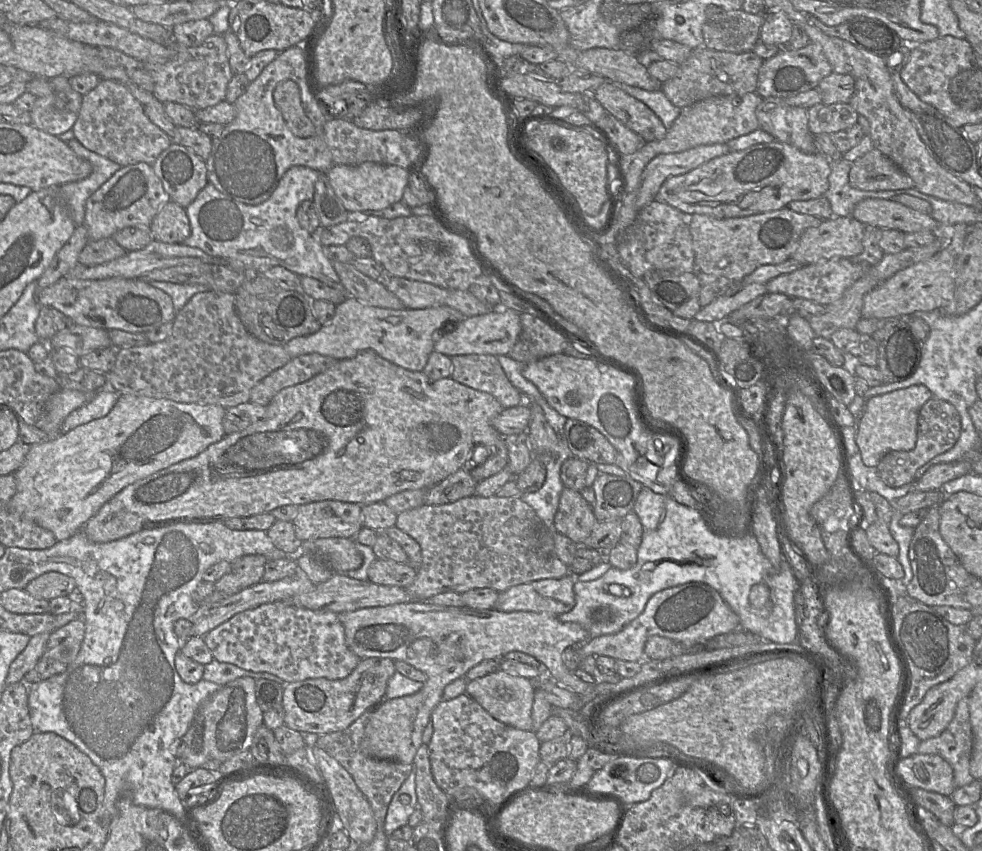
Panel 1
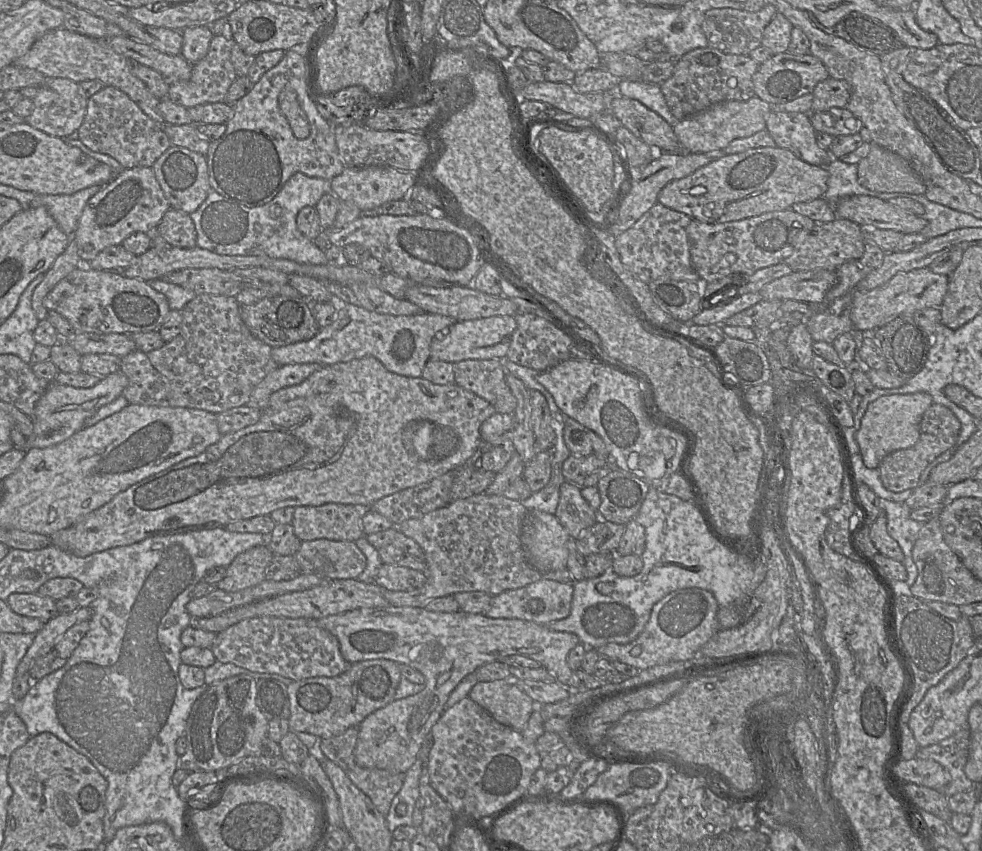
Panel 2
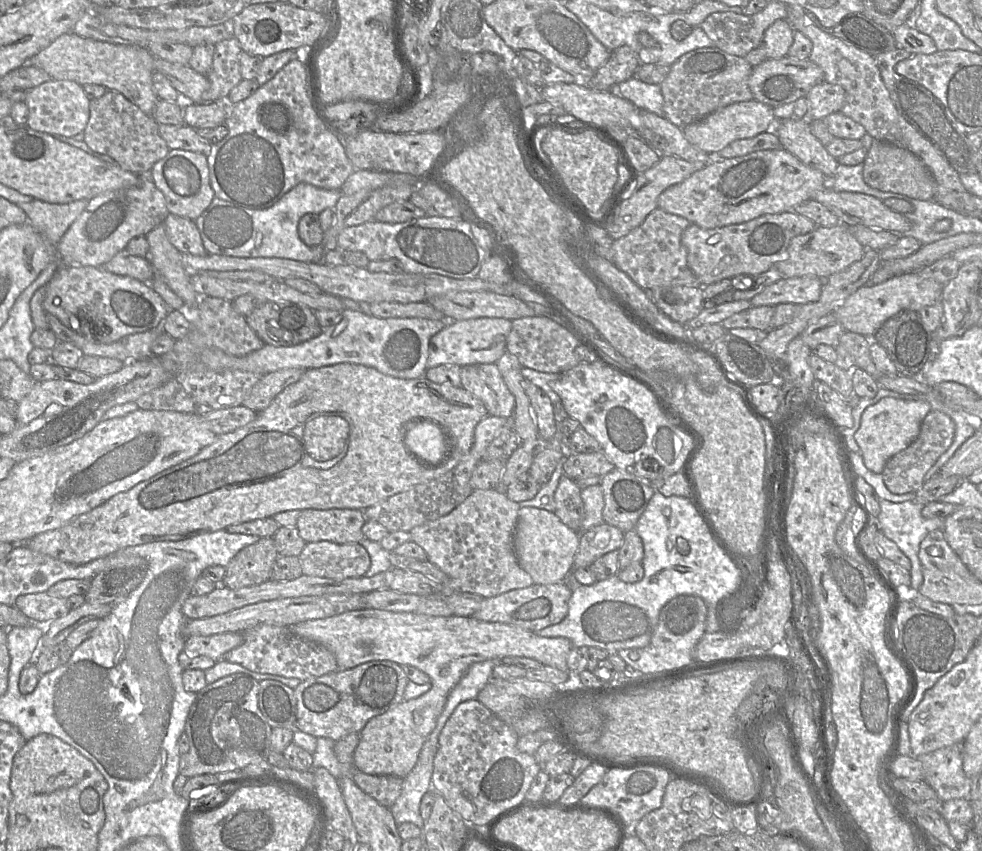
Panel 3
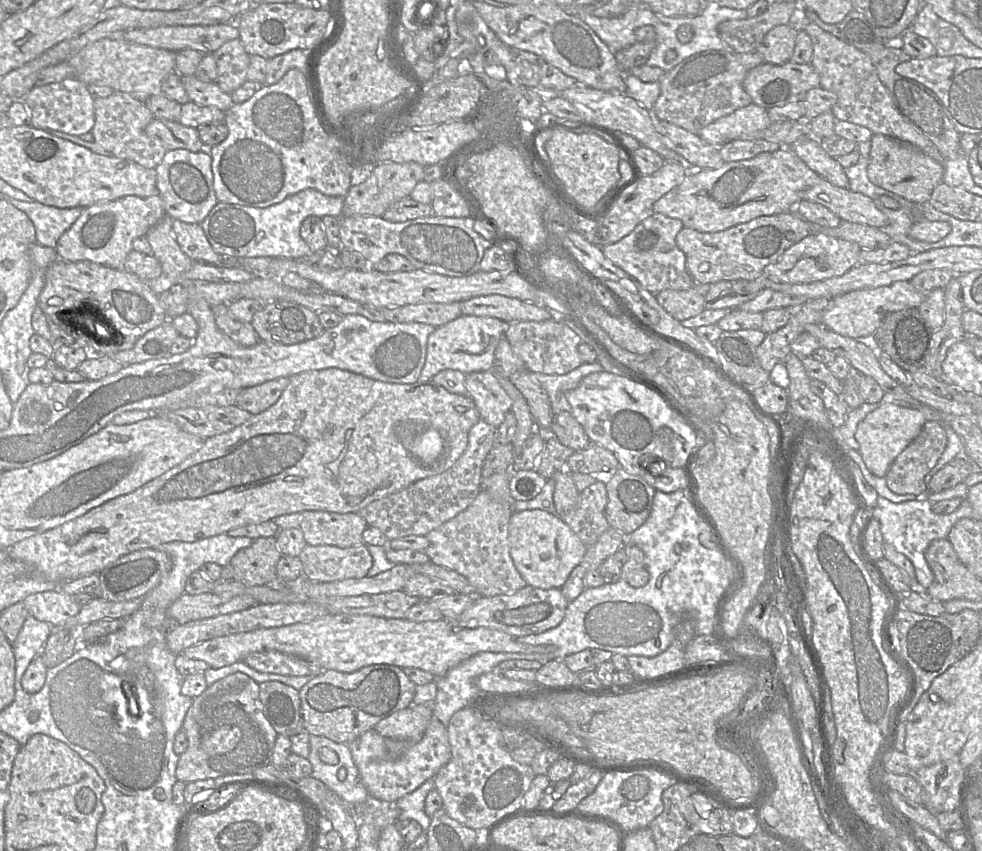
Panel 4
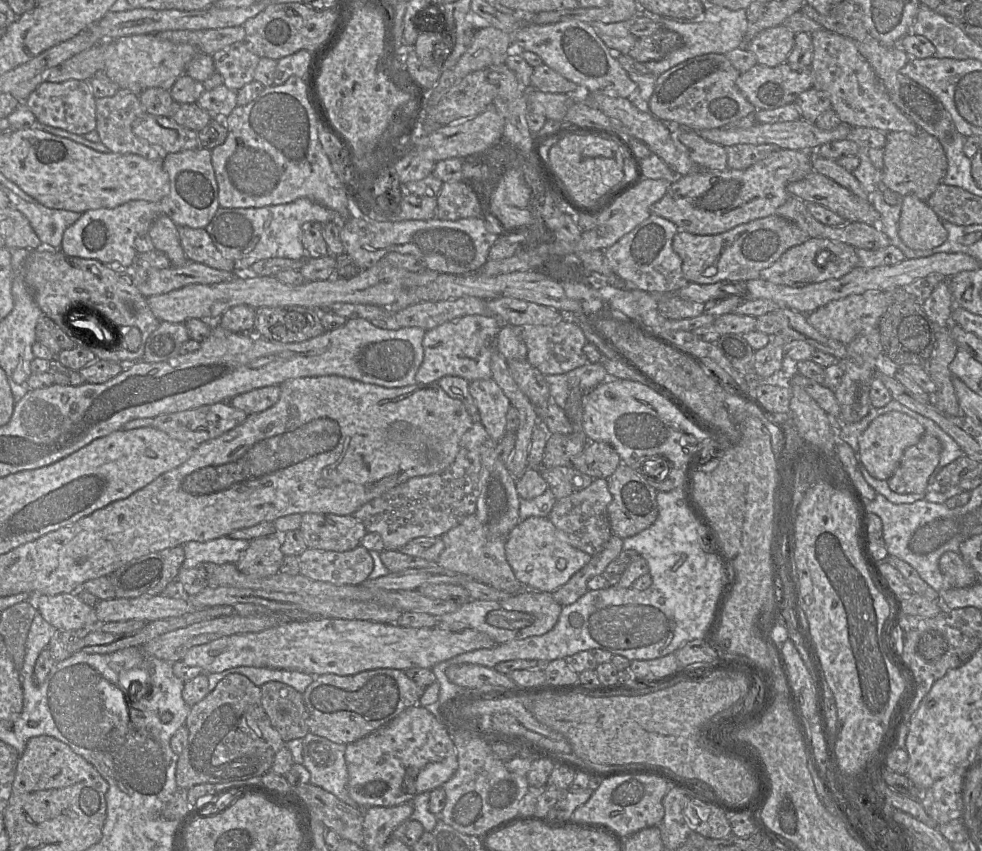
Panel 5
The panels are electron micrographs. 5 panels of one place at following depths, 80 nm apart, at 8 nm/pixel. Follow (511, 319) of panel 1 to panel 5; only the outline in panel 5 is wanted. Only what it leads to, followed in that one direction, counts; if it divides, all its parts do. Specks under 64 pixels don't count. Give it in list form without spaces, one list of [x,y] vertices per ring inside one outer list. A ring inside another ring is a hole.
[[[466,315],[427,330],[423,338],[424,358],[416,382],[435,383],[444,376],[462,377],[468,382],[491,379],[491,356],[502,324],[495,316]]]

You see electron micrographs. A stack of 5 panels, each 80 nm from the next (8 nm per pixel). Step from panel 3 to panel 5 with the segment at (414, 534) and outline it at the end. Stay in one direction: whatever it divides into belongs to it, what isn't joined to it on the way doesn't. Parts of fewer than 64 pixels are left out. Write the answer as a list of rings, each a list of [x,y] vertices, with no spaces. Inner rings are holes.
[[[476,514],[465,517],[457,526],[441,536],[444,550],[436,560],[436,565],[489,585],[499,591],[517,594],[530,590],[514,575],[506,558],[506,538],[493,536],[479,521]]]

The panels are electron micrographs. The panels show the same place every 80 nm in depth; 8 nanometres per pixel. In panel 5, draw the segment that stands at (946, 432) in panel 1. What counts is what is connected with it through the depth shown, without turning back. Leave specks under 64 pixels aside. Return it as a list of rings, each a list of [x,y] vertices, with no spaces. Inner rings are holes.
[[[924,433],[920,440],[907,448],[898,467],[887,480],[889,488],[898,494],[926,493],[928,479],[939,463],[941,442]]]

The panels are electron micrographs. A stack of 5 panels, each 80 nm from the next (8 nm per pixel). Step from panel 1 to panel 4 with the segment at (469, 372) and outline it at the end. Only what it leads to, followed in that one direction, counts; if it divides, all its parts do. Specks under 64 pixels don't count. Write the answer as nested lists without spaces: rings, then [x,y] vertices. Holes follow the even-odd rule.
[[[495,370],[465,374],[465,387],[479,411],[480,419],[498,428],[511,411],[512,400],[497,380]]]

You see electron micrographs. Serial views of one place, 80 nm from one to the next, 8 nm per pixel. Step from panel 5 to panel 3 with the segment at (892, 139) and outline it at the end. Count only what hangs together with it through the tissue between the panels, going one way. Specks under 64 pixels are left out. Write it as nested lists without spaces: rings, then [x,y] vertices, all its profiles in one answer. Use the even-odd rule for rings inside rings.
[[[874,139],[863,162],[863,178],[872,188],[918,200],[933,200],[937,194],[937,182],[924,162],[909,150],[885,141]]]

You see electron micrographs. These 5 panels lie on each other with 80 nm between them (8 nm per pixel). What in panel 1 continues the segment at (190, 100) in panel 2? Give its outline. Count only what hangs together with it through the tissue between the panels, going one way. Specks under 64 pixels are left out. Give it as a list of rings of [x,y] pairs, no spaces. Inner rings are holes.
[[[212,34],[198,46],[177,45],[174,57],[166,63],[143,62],[154,81],[152,94],[162,103],[176,102],[192,110],[201,110],[225,100],[233,71],[229,65],[223,35]]]

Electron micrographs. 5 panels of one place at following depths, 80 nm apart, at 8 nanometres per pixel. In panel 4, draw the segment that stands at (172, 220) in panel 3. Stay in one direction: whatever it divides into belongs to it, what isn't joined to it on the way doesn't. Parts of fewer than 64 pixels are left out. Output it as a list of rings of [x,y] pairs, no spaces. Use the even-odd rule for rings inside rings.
[[[173,220],[172,229],[178,245],[191,260],[222,265],[223,257],[213,250],[200,224]]]

